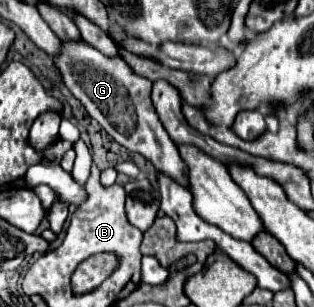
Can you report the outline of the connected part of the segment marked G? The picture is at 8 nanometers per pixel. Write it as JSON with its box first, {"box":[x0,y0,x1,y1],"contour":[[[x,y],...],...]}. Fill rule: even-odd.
{"box":[54,39,188,187],"contour":[[[82,39],[60,43],[60,57],[54,57],[54,65],[60,71],[62,81],[70,89],[70,93],[86,107],[88,115],[96,119],[116,143],[120,143],[128,151],[144,155],[154,163],[158,171],[168,173],[180,185],[188,187],[188,181],[184,177],[184,161],[180,161],[176,143],[168,137],[164,125],[154,111],[150,99],[150,79],[136,75],[122,57],[104,57],[104,53],[100,53]]]}

